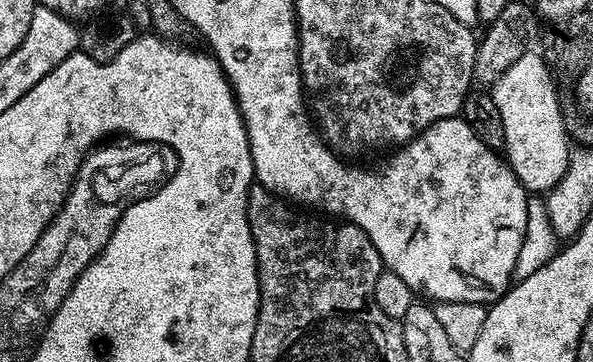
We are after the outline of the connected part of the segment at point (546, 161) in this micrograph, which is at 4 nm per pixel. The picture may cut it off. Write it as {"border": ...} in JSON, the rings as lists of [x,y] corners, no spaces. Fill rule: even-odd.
{"border":[[[529,49],[491,87],[495,106],[503,116],[504,158],[530,193],[548,193],[568,168],[571,136],[553,82],[555,76],[544,54]]]}

